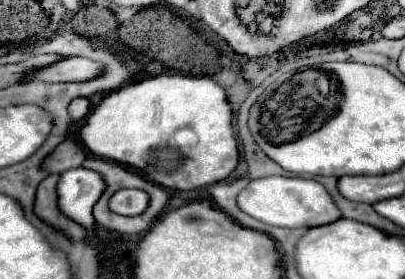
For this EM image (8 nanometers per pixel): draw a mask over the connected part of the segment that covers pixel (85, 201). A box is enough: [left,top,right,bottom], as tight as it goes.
[59,167,105,231]

